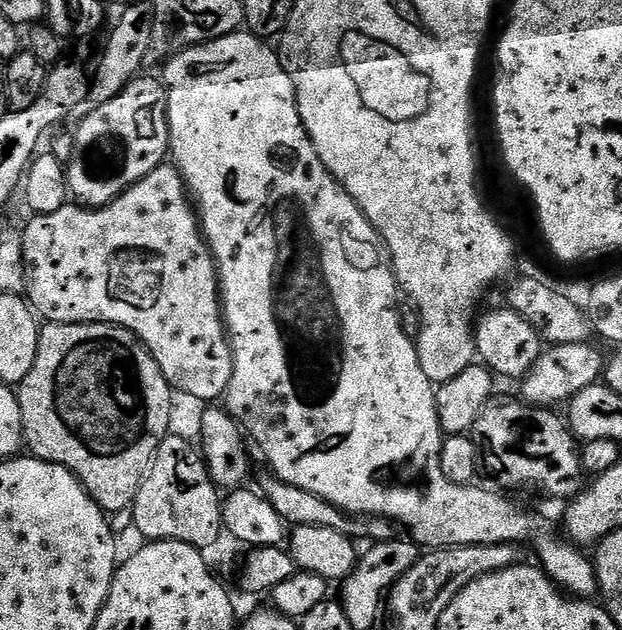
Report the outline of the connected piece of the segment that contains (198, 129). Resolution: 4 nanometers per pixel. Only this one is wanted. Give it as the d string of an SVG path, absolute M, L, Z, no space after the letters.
M238 30L223 38L208 40L194 48L183 50L177 56L164 61L163 83L169 107L169 151L172 163L181 173L185 191L189 193L199 223L203 229L209 252L217 265L221 314L225 321L225 331L229 337L229 349L233 355L233 373L223 397L223 407L238 424L244 435L261 447L265 460L270 464L272 475L284 484L295 486L304 492L326 500L334 508L348 512L350 516L380 518L394 525L406 528L414 544L425 550L440 550L455 546L491 546L492 544L533 544L537 551L536 563L542 573L548 576L562 593L573 598L593 598L598 595L597 569L594 561L585 557L582 549L574 546L560 535L552 536L549 528L537 516L516 508L505 496L488 492L478 486L453 484L443 478L439 459L439 445L443 433L439 426L439 416L435 410L437 393L435 386L423 374L417 358L417 345L414 337L405 333L401 320L397 317L399 289L393 277L392 267L383 259L383 252L376 243L372 244L365 235L371 229L365 215L355 206L355 202L339 186L336 179L319 162L319 154L311 146L309 135L305 133L295 98L295 86L283 70L281 57L268 48L266 41L248 30Z

